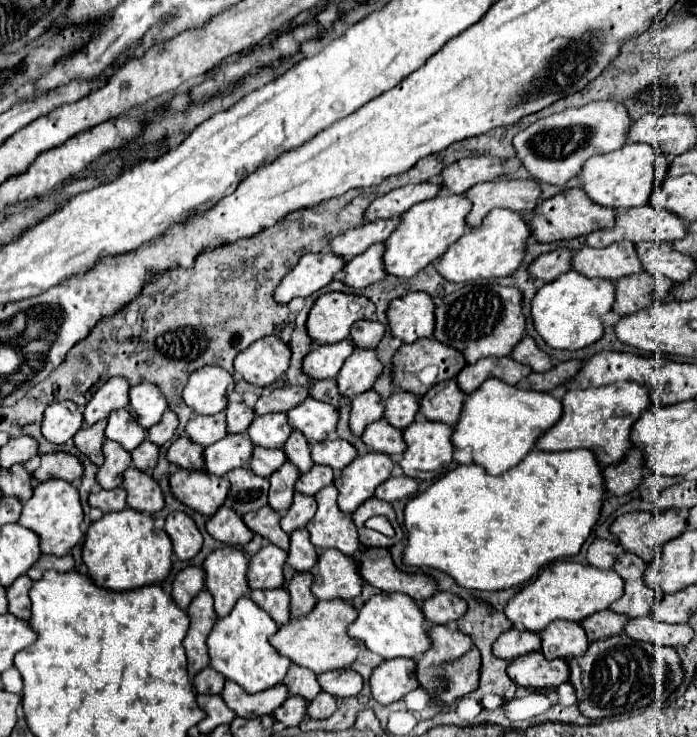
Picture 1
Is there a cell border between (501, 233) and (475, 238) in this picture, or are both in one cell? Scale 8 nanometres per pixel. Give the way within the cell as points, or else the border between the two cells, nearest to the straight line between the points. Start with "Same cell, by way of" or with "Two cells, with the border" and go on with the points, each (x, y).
Same cell, by way of (496, 232)

